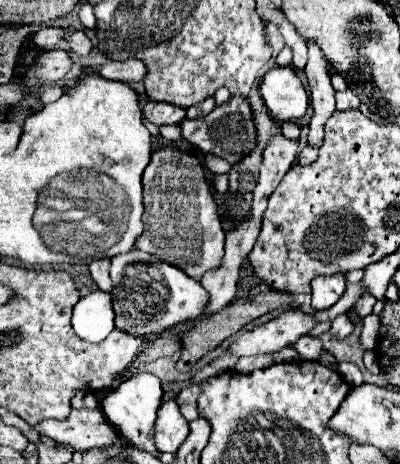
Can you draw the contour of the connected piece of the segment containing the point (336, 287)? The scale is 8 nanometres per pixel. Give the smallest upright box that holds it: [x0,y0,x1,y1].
[313,274,345,310]

